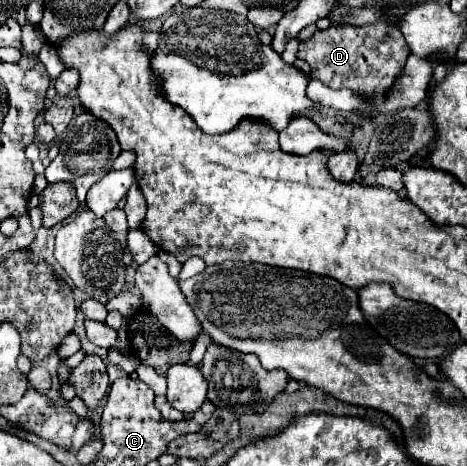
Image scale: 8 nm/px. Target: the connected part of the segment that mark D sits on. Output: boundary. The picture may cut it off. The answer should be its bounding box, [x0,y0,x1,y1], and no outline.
[298,21,410,105]

